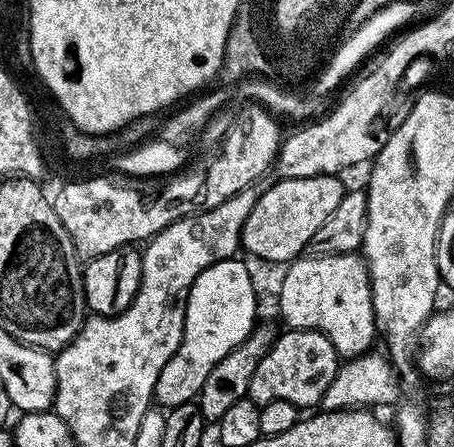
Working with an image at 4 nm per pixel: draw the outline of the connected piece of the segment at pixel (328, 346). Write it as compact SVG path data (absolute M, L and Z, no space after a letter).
M288 329L286 333L276 337L261 364L257 364L257 372L253 372L247 385L247 397L259 407L273 400L285 400L300 408L318 407L325 396L325 388L333 384L333 376L339 371L339 353L333 348L329 336L316 330Z

